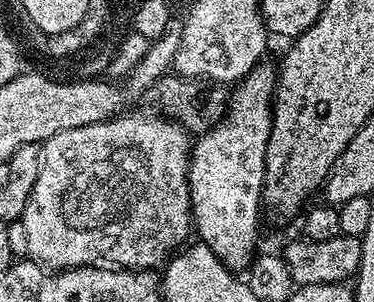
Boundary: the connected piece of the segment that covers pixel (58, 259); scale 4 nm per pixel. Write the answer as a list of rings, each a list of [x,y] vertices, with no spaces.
[[[121,114],[112,120],[104,120],[91,126],[79,126],[75,130],[63,130],[40,145],[39,178],[35,178],[31,198],[27,198],[27,206],[19,221],[27,229],[27,250],[29,256],[36,263],[48,266],[53,270],[96,268],[98,266],[112,266],[122,270],[153,270],[164,265],[170,259],[171,254],[176,253],[190,239],[188,236],[191,236],[191,229],[193,228],[193,211],[189,201],[190,133],[186,132],[176,120],[166,120],[160,114],[149,114],[153,116],[129,115]]]

